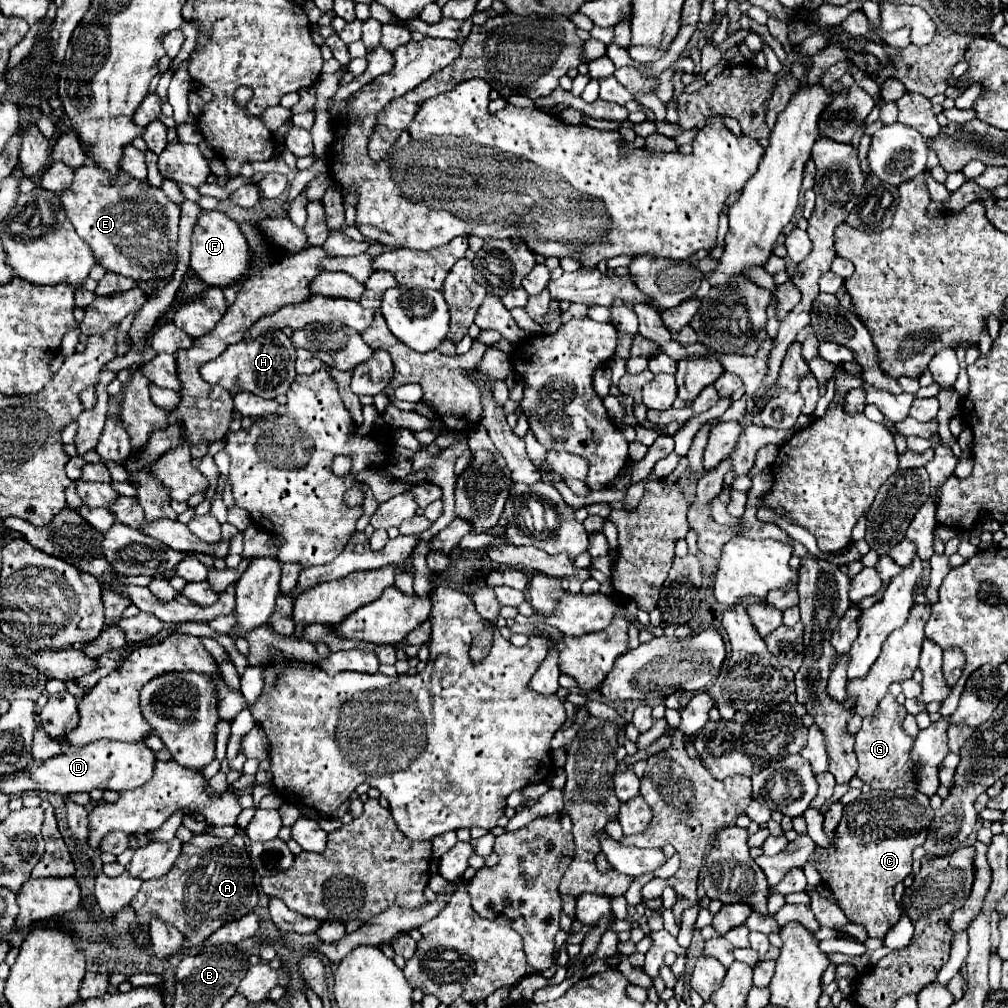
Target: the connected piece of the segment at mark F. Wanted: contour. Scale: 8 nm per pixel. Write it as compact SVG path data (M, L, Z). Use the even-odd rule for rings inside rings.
M200 211L200 217L192 231L192 261L190 267L194 273L204 279L208 285L234 285L250 265L248 243L234 219L222 211Z

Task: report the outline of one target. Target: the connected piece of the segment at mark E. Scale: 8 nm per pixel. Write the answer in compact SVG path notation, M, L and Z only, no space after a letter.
M90 161L74 171L72 187L58 193L58 199L66 217L106 271L136 281L160 281L174 273L180 207L166 199L162 189L134 181L126 171L120 171L118 179L112 181L106 171Z

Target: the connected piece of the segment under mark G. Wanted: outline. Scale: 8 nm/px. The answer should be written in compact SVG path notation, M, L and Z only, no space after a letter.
M886 693L886 697L880 701L876 715L862 721L862 729L856 733L854 751L860 763L856 777L864 785L870 785L878 791L894 791L898 787L918 789L918 785L910 781L910 769L914 769L914 761L910 761L910 749L914 747L914 739L902 731L904 717L906 709L896 703L896 697L892 693Z

